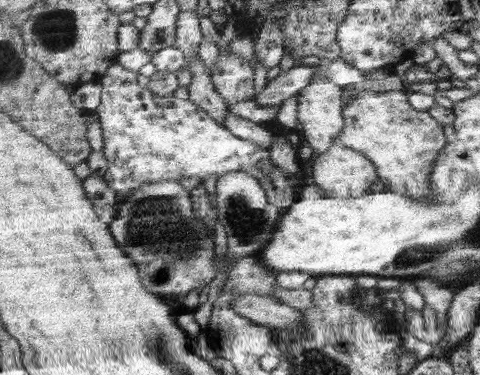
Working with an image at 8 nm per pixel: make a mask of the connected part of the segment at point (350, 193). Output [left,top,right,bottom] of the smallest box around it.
[313,144,379,198]

